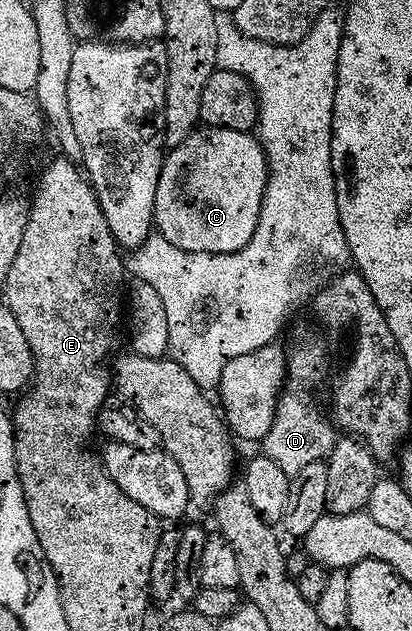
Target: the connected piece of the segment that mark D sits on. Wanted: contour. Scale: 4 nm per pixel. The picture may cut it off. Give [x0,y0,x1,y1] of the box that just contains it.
[261,391,337,477]

